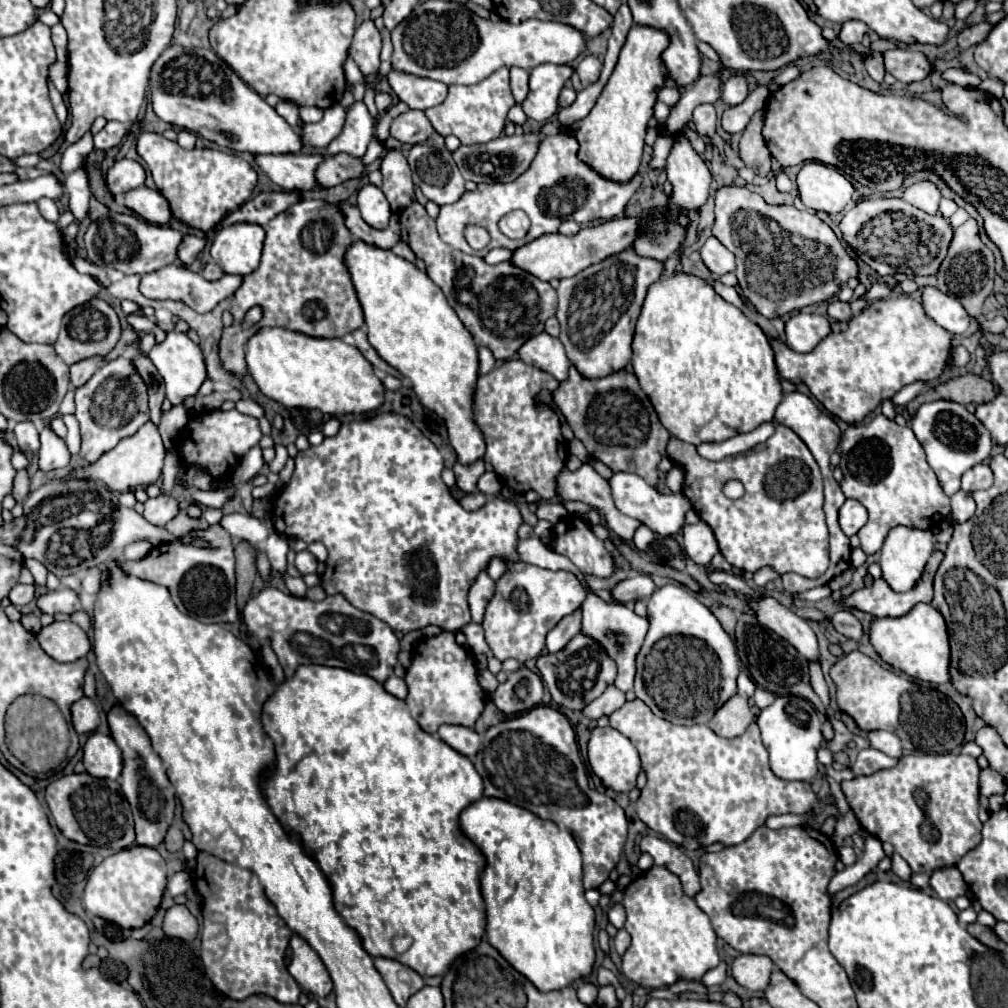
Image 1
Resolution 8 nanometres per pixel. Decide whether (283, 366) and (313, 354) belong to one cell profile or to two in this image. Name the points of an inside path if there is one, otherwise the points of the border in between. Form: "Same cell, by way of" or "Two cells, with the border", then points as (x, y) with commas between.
Same cell, by way of (298, 364)

